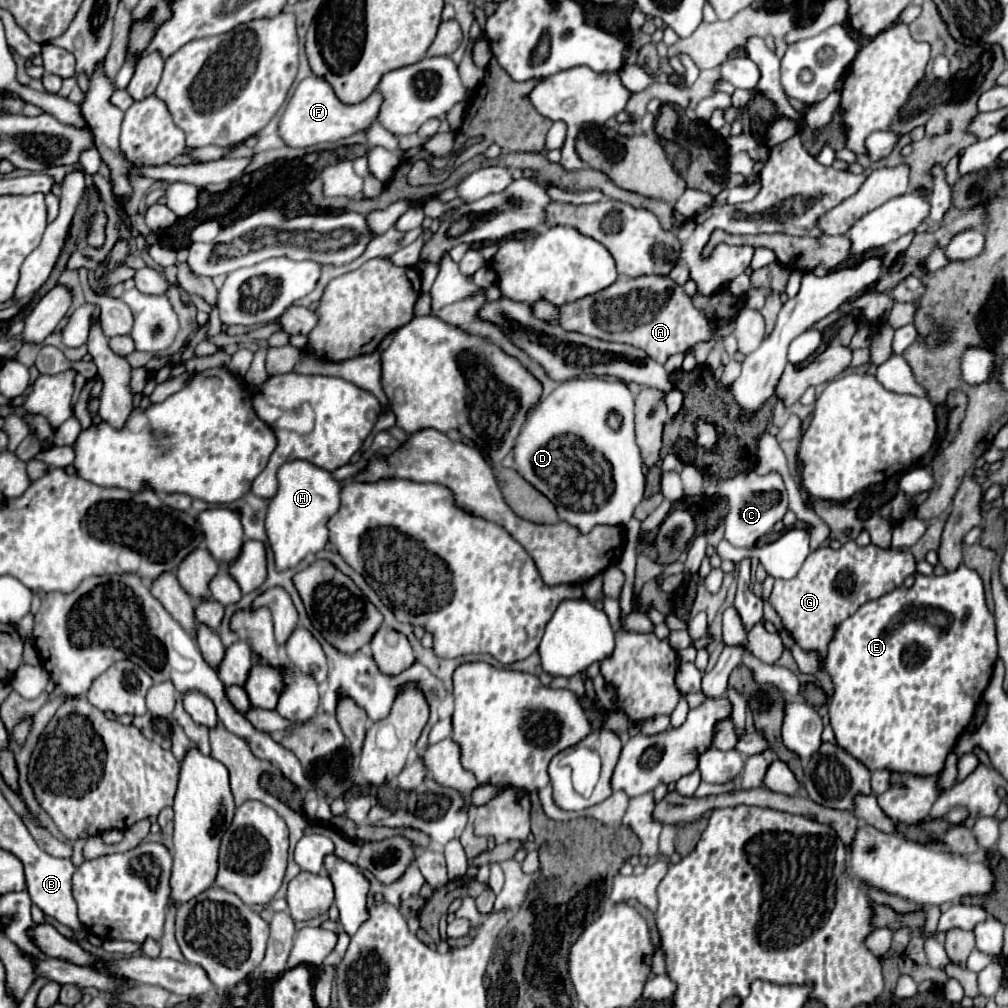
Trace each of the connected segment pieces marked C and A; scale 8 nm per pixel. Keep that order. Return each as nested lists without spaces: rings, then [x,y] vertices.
[[[756,471],[740,473],[732,479],[726,479],[720,495],[724,495],[730,505],[724,525],[726,525],[726,541],[730,541],[734,547],[750,549],[754,541],[766,535],[772,529],[772,525],[780,521],[788,511],[786,487],[778,473],[768,473],[768,475],[758,475]]]
[[[644,275],[636,279],[618,277],[610,287],[560,307],[560,325],[566,331],[580,331],[604,341],[640,347],[648,357],[662,365],[670,355],[682,353],[688,347],[714,337],[714,327],[704,313],[692,305],[686,291],[670,277],[658,275]]]

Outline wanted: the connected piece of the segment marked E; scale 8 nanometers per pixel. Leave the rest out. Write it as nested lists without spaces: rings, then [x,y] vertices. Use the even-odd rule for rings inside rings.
[[[964,563],[958,565],[956,571],[950,571],[942,577],[916,575],[916,581],[910,589],[898,587],[874,601],[864,603],[854,615],[850,615],[846,621],[836,625],[834,637],[830,639],[830,645],[828,645],[828,655],[824,657],[824,671],[832,677],[832,685],[834,685],[834,695],[830,701],[830,725],[834,729],[834,737],[838,741],[838,745],[844,747],[852,757],[862,761],[870,771],[892,769],[892,771],[910,773],[910,775],[918,775],[918,777],[938,775],[942,771],[944,759],[950,753],[952,745],[956,743],[958,735],[966,729],[968,721],[972,719],[976,701],[982,697],[982,693],[992,677],[996,657],[998,657],[998,647],[996,647],[996,633],[994,633],[994,617],[984,603],[982,579],[972,569],[966,569]]]

